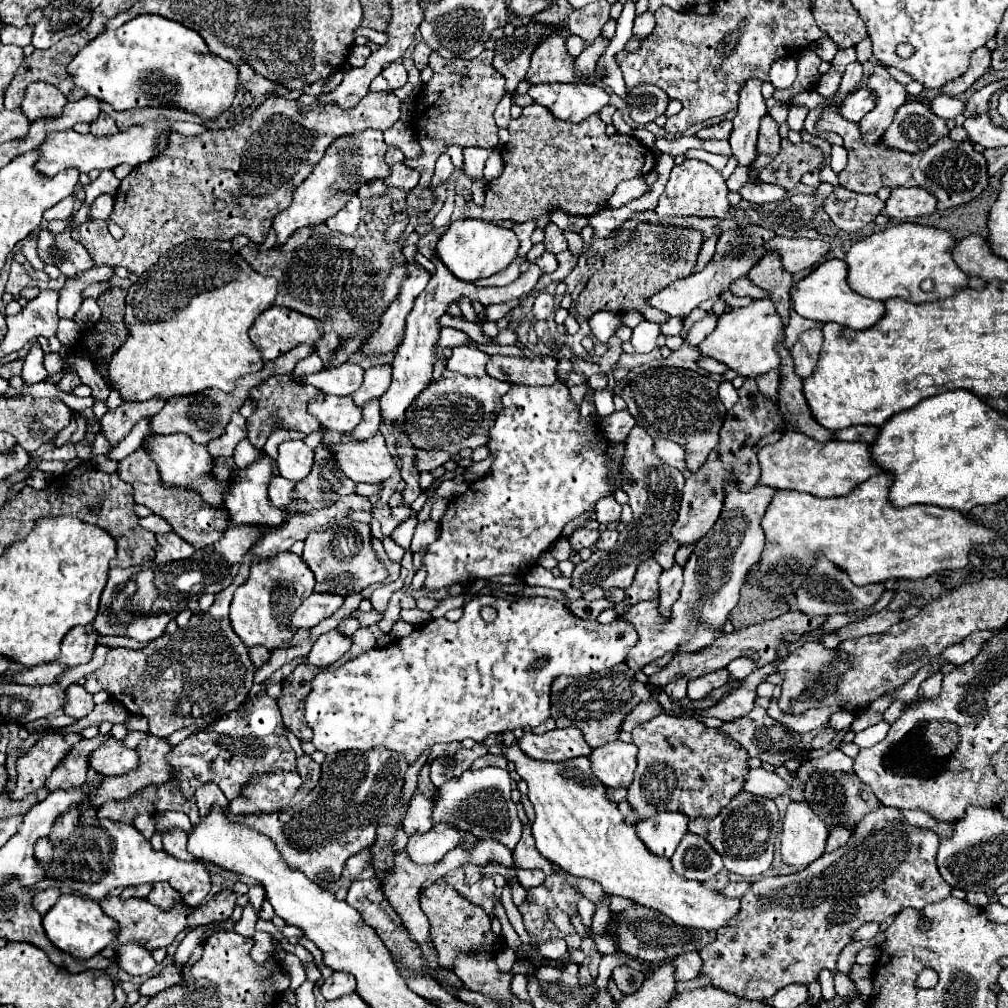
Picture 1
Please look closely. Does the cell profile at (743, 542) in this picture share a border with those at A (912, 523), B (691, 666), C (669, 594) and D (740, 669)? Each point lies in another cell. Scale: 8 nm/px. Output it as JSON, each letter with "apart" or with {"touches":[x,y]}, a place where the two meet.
{"A":{"touches":[763,528]},"B":{"touches":[702,647]},"C":{"touches":[674,603]},"D":"apart"}

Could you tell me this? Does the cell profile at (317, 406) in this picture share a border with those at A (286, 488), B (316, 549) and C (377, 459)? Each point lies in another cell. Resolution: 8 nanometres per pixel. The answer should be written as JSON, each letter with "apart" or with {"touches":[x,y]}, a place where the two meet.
{"A":"apart","B":"apart","C":{"touches":[335,430]}}

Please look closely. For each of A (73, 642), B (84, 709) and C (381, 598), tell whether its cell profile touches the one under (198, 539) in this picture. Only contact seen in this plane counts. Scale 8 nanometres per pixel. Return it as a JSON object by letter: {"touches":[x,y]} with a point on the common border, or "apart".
{"A":"apart","B":"apart","C":"apart"}

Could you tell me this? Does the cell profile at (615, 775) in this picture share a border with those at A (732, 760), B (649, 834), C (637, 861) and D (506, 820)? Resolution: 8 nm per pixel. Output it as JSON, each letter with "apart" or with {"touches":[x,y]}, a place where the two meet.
{"A":{"touches":[636,764]},"B":"apart","C":{"touches":[594,773]},"D":"apart"}

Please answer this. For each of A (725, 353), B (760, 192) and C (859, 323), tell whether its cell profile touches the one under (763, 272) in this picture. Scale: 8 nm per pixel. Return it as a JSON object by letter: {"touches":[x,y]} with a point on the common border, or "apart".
{"A":{"touches":[776,310]},"B":"apart","C":{"touches":[790,296]}}

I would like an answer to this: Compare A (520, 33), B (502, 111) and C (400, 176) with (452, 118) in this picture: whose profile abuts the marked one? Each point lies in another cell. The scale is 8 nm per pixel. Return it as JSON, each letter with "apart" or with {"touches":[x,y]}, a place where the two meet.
{"A":{"touches":[499,72]},"B":{"touches":[494,112]},"C":{"touches":[416,170]}}

